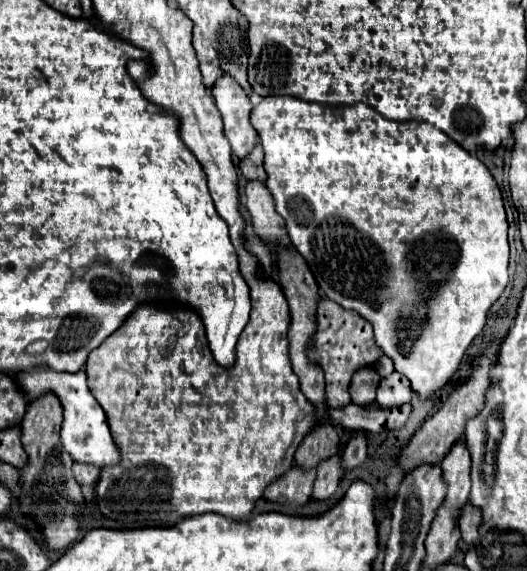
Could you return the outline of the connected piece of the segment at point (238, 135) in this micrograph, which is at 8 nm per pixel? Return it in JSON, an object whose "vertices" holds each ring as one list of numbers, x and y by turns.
{"vertices":[[224,75,222,79,216,81,212,95,214,95,216,107,222,115,224,137,228,139,232,153,238,159,248,157,248,153,258,143,258,135,248,119,250,111,252,111,250,99,246,97,242,87,230,75]]}

